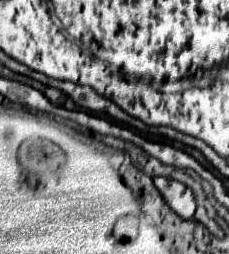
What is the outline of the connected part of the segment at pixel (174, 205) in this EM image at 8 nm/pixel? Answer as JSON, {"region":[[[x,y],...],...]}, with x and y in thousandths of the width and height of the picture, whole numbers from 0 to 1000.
{"region":[[[672,701],[681,740],[699,748],[707,780],[725,787],[725,803],[795,858],[838,858],[847,827],[856,827],[856,787],[847,764],[821,732],[751,709],[751,701]]]}

